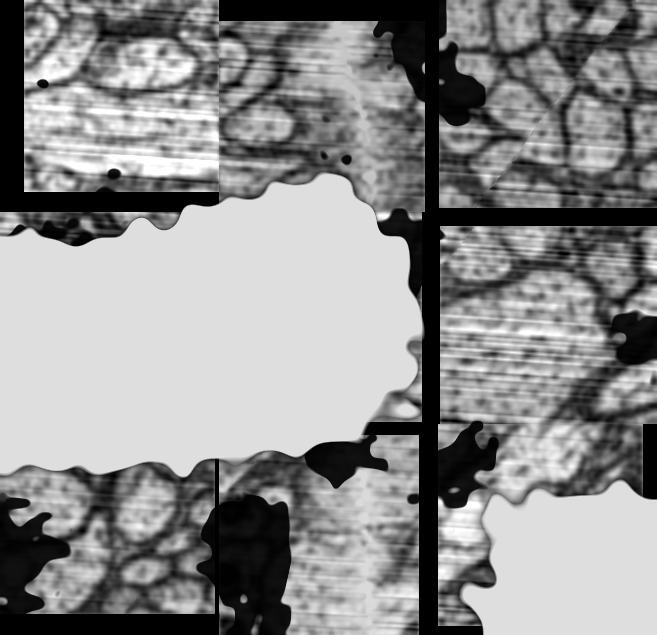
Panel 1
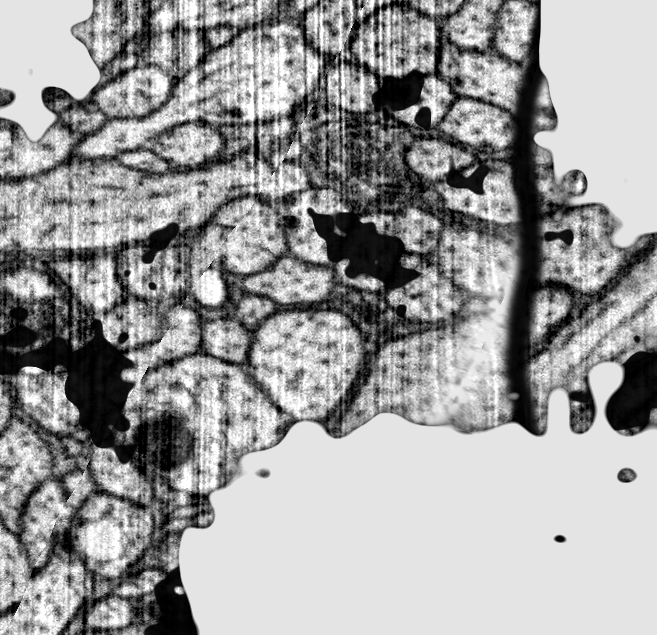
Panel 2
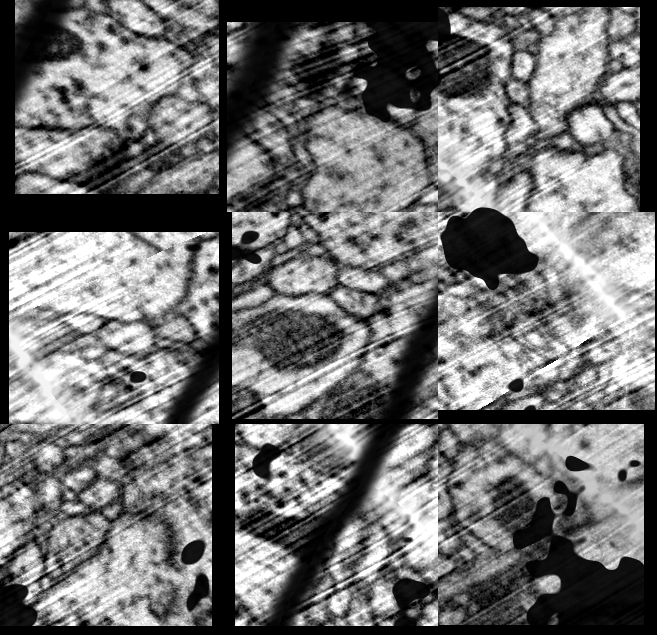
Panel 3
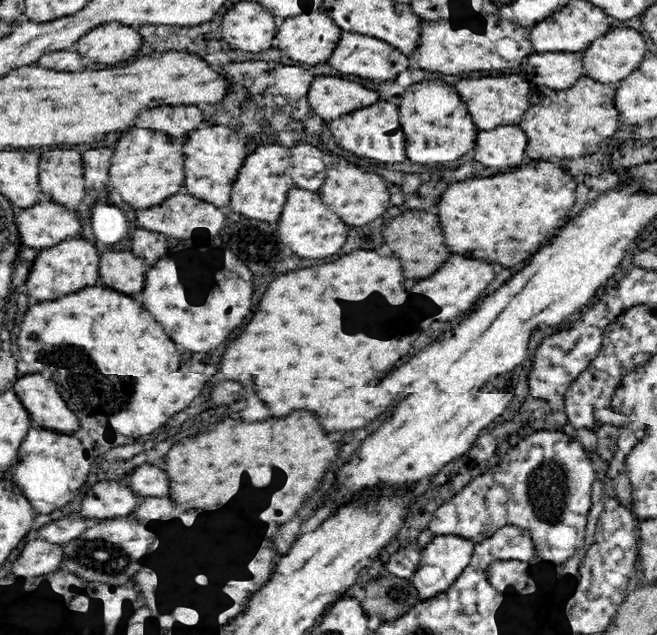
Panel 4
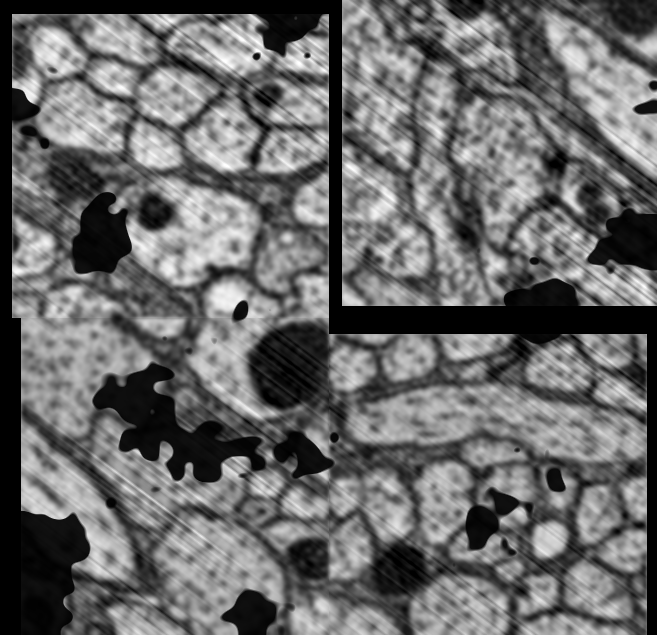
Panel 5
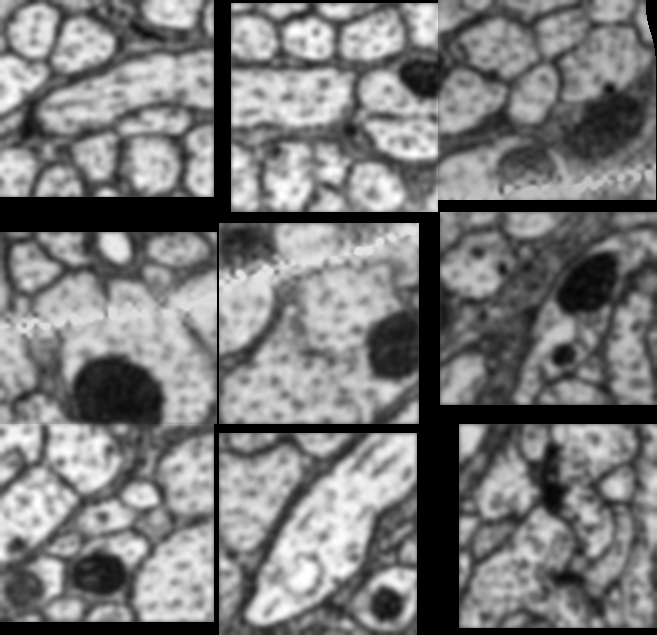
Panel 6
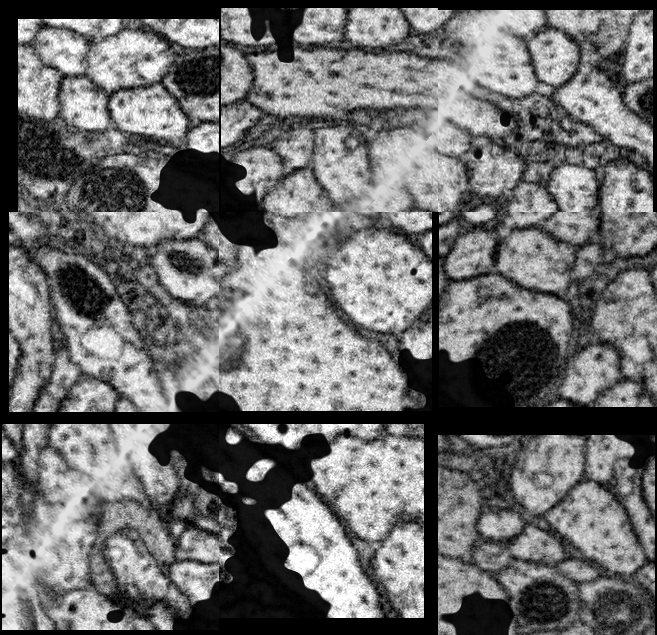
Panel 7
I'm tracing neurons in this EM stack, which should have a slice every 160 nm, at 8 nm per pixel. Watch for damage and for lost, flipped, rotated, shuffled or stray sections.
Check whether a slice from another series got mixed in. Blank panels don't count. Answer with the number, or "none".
3

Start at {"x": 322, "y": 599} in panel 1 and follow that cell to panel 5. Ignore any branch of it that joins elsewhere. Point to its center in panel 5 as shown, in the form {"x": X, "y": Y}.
{"x": 226, "y": 578}

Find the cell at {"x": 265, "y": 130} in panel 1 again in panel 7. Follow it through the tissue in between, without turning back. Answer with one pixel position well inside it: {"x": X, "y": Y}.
{"x": 500, "y": 64}

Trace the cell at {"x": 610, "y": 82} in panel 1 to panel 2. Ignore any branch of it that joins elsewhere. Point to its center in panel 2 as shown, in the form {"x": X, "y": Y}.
{"x": 483, "y": 75}

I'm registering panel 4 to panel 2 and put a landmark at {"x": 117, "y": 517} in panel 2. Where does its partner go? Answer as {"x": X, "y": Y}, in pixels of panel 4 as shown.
{"x": 58, "y": 459}

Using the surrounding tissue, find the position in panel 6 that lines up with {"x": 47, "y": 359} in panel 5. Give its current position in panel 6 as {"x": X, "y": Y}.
{"x": 349, "y": 368}

